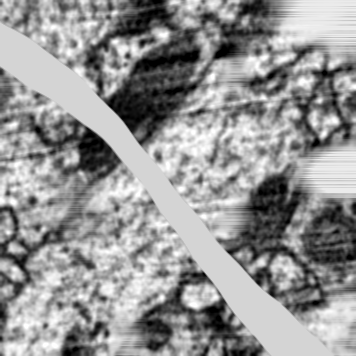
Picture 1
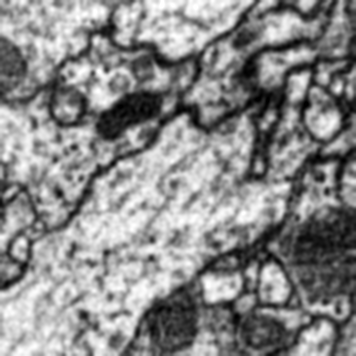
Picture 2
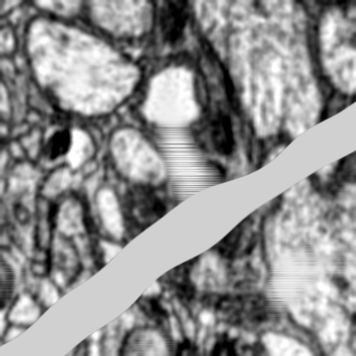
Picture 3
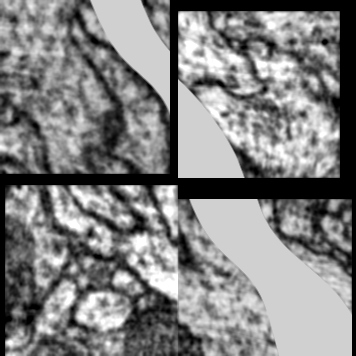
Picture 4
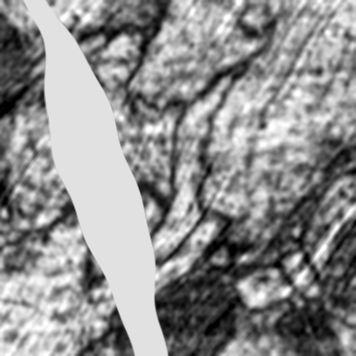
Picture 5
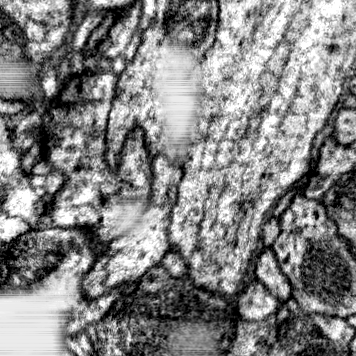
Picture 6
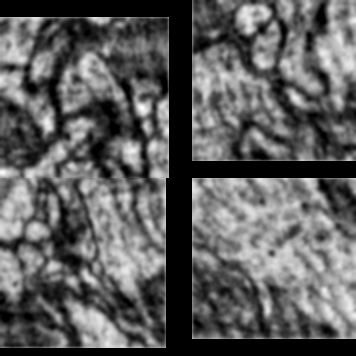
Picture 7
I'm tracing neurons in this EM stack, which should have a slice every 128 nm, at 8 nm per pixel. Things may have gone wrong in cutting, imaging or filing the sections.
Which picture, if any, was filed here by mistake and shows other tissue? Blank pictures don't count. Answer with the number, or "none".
3

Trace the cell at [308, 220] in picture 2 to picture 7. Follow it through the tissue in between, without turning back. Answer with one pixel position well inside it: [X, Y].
[299, 3]

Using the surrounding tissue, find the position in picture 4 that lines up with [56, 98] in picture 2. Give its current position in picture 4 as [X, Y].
[312, 100]

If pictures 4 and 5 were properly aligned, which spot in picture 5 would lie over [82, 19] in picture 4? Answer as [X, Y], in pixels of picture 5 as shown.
[280, 3]

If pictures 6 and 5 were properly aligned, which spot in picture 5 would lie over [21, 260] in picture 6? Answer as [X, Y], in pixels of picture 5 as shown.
[7, 268]

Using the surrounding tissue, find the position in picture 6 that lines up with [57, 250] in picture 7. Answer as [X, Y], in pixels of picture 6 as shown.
[60, 125]

